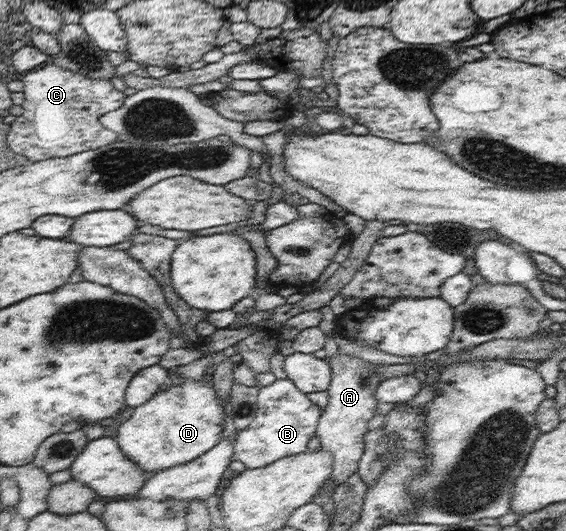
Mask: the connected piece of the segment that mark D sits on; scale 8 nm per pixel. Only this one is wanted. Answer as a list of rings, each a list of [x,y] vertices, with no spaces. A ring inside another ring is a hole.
[[[209,374],[199,381],[188,378],[183,384],[168,384],[153,394],[148,402],[136,407],[132,416],[120,424],[116,441],[120,450],[130,461],[136,463],[140,469],[148,471],[152,476],[158,471],[196,460],[214,448],[223,438],[221,433],[225,425],[224,417],[228,414],[228,410],[224,409],[224,404],[219,401]]]

